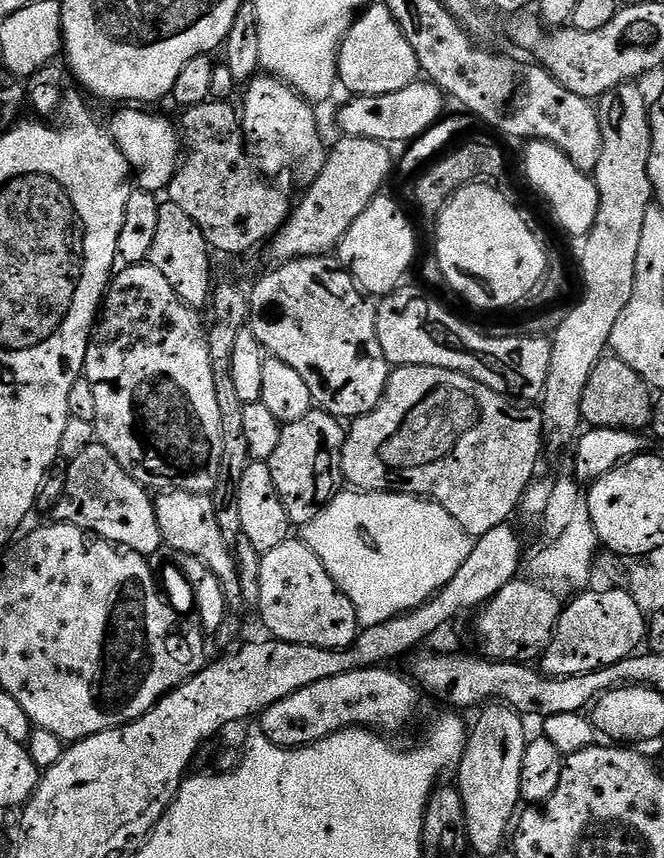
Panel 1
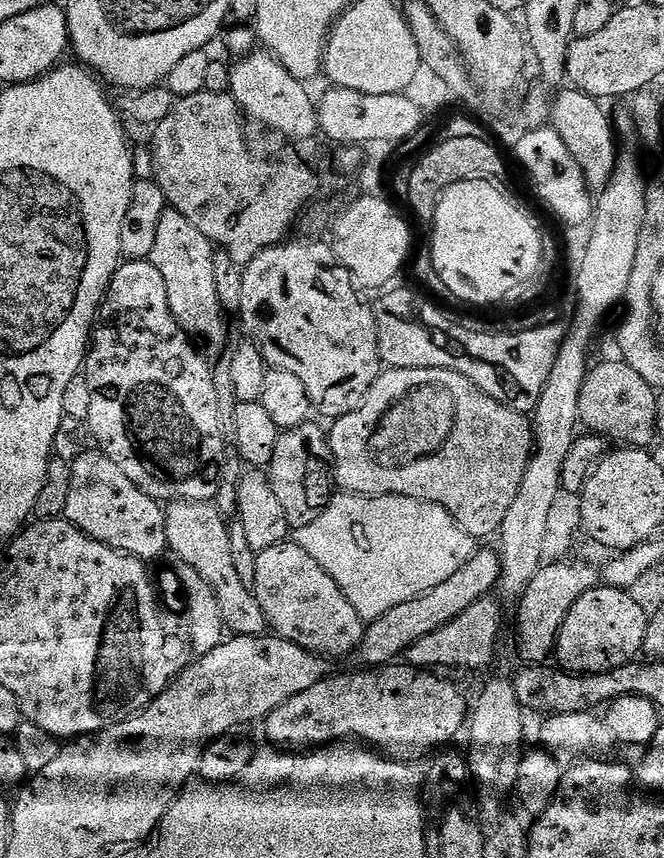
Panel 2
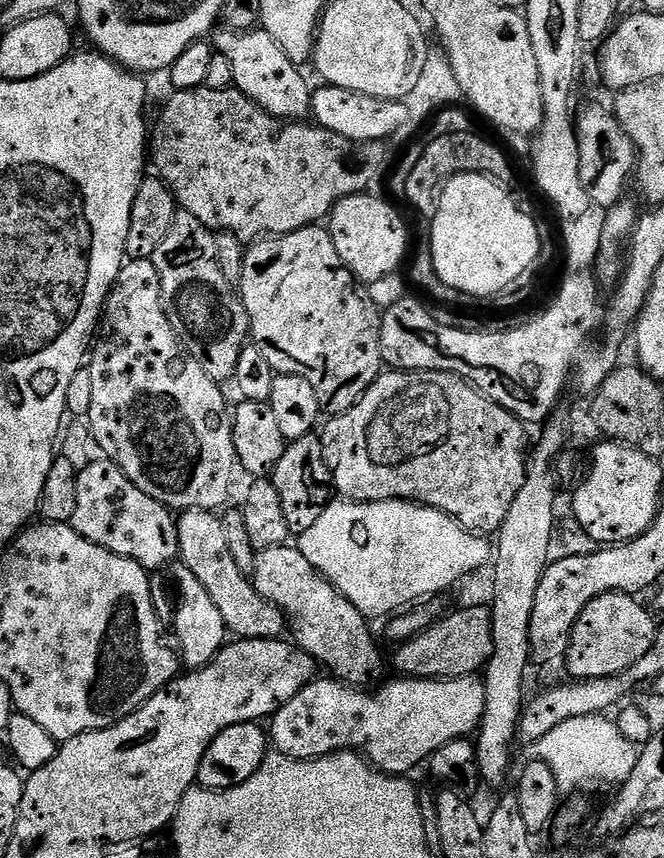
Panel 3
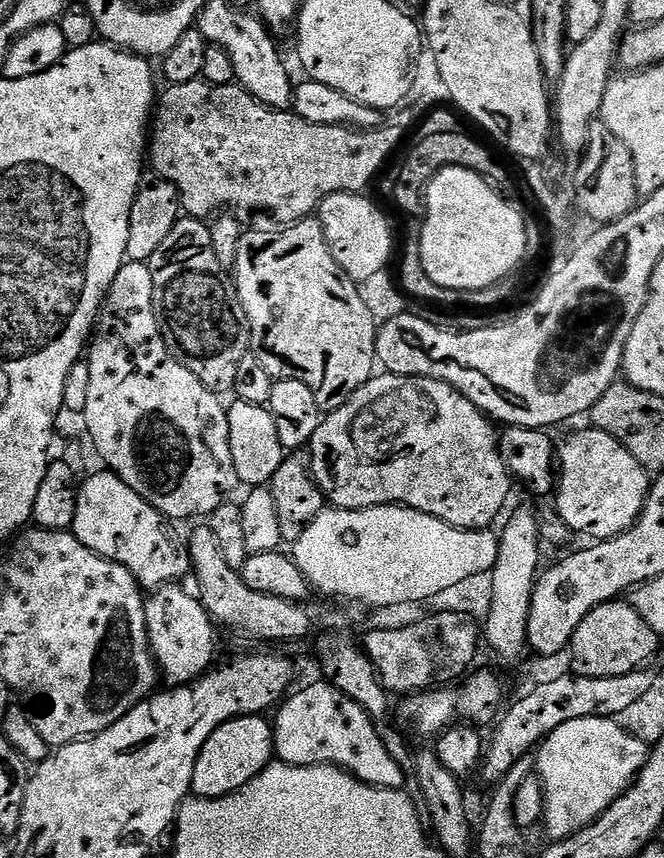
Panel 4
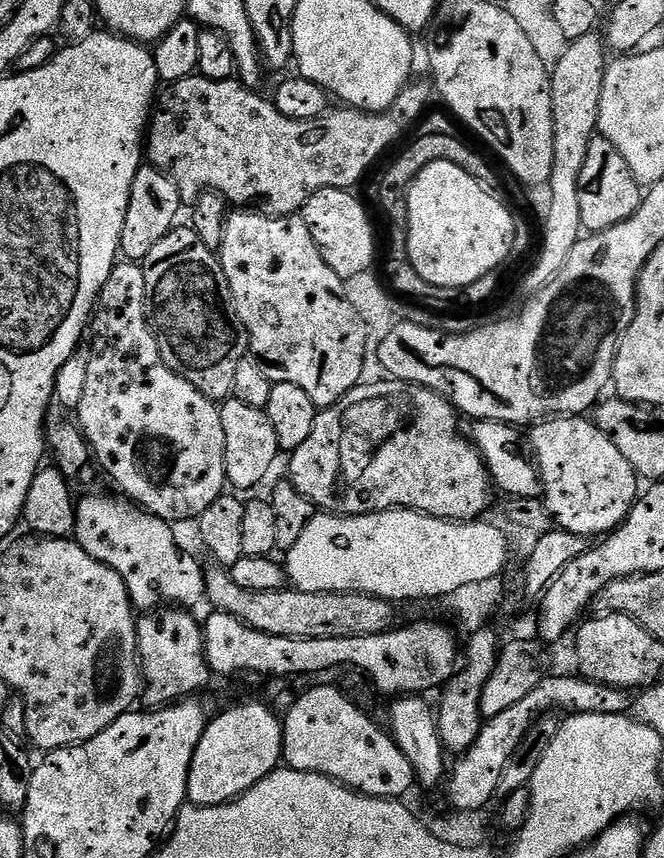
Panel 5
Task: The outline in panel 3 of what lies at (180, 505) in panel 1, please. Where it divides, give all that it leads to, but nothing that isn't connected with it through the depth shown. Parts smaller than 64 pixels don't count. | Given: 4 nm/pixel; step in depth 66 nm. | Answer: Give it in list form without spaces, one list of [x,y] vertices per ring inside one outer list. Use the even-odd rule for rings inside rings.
[[[190,508],[179,513],[178,530],[179,563],[188,567],[190,574],[206,586],[206,594],[214,598],[214,606],[222,614],[222,622],[233,637],[242,640],[275,640],[286,632],[286,621],[273,604],[268,604],[256,592],[251,579],[239,572],[233,555],[227,549],[221,517],[207,508]]]

